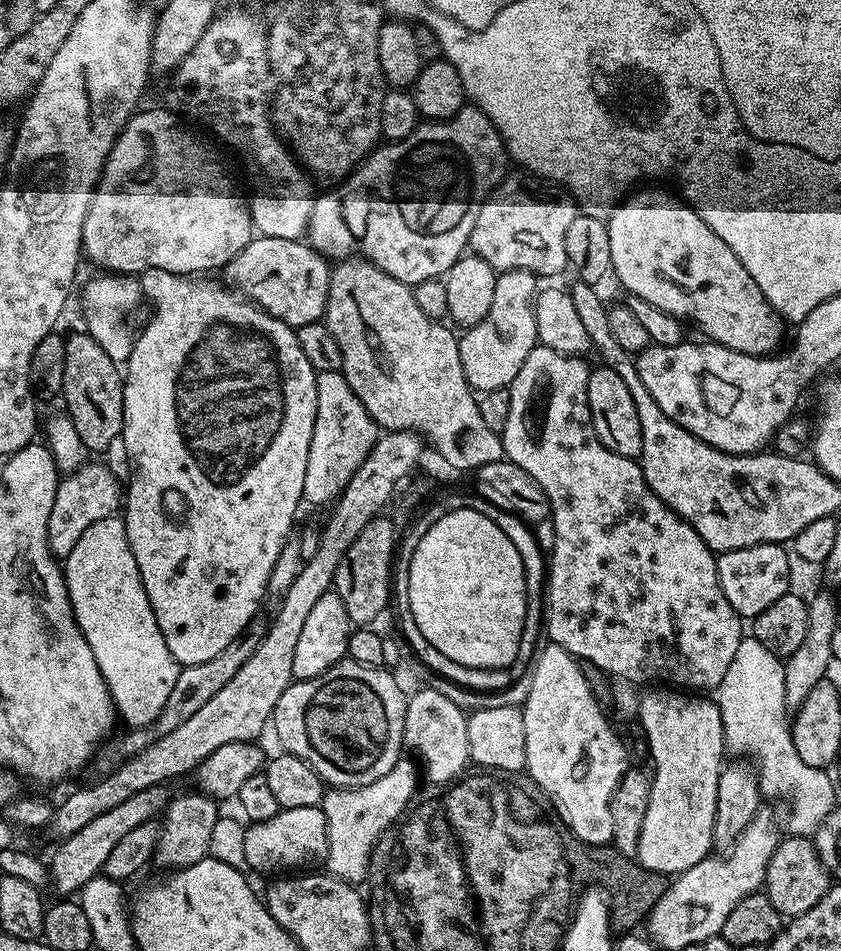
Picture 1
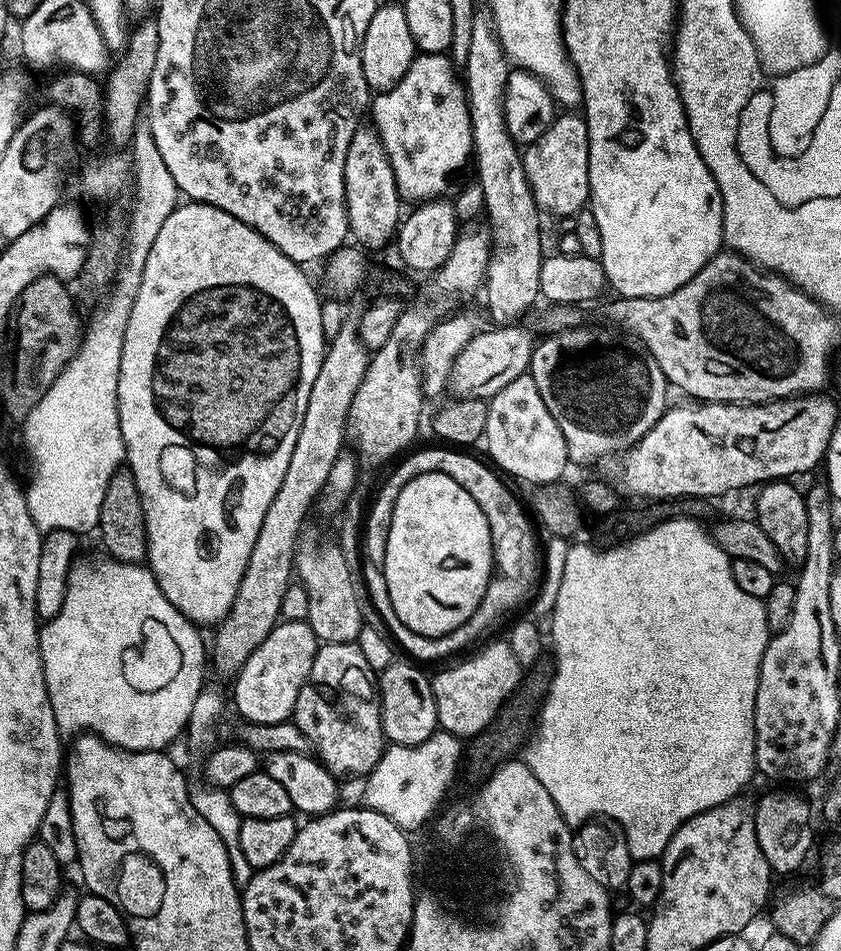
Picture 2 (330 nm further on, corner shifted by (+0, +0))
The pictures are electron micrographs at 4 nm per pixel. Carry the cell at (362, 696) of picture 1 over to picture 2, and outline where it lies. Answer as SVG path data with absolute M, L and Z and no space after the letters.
M321 643L317 647L314 666L310 666L310 674L298 694L296 708L292 711L291 719L298 730L308 739L311 751L333 776L337 778L343 778L343 776L367 777L372 767L379 762L386 747L386 741L380 717L378 688L374 683L373 673L369 671L366 659L362 656L357 643Z

